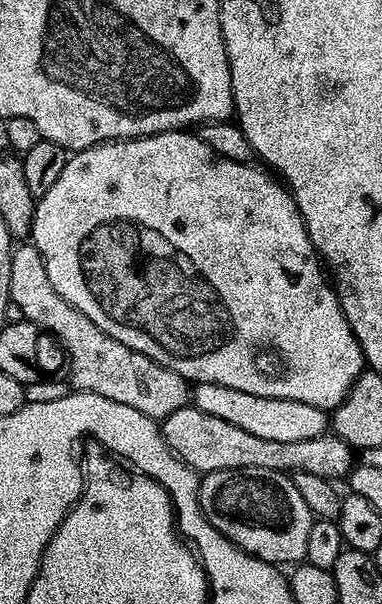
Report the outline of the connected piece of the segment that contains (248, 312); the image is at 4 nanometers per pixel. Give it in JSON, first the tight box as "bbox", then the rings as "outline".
{"bbox":[30,130,364,410],"outline":[[[190,130],[139,136],[136,140],[111,140],[108,144],[85,148],[67,159],[64,171],[48,189],[48,194],[37,197],[34,225],[30,231],[32,243],[44,258],[52,290],[56,290],[64,302],[76,306],[80,314],[96,322],[96,326],[100,326],[104,334],[116,338],[116,342],[124,342],[124,346],[143,352],[148,358],[183,376],[187,382],[232,386],[232,390],[244,390],[244,394],[308,402],[308,406],[323,410],[339,408],[364,370],[362,347],[352,334],[352,326],[348,326],[348,320],[344,318],[338,294],[324,271],[318,251],[312,246],[312,238],[308,238],[304,218],[300,218],[294,197],[269,171],[254,167],[253,163],[232,162],[216,154],[216,150],[204,146],[198,135]]]}

